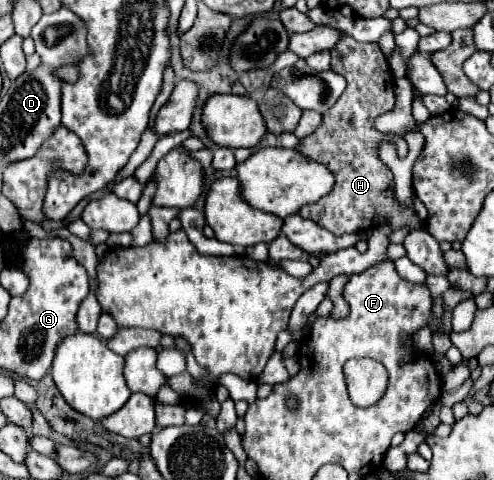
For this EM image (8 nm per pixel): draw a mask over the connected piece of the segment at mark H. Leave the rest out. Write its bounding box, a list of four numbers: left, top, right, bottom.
[297,34,421,236]

